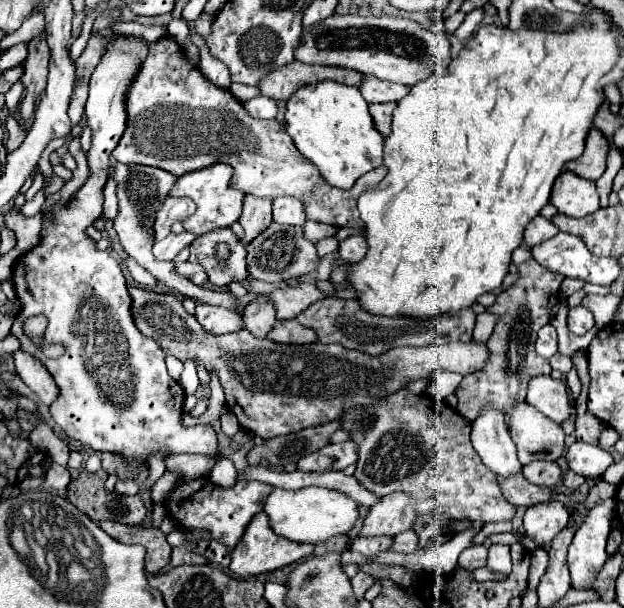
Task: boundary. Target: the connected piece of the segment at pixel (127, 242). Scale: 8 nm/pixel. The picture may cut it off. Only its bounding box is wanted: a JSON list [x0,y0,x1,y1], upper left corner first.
[111,162,237,310]

